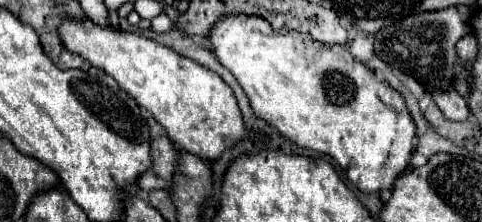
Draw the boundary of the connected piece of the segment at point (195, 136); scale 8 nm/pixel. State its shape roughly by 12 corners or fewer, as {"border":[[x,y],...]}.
{"border":[[64,19],[102,69],[202,159],[244,135],[220,75],[134,31]]}

